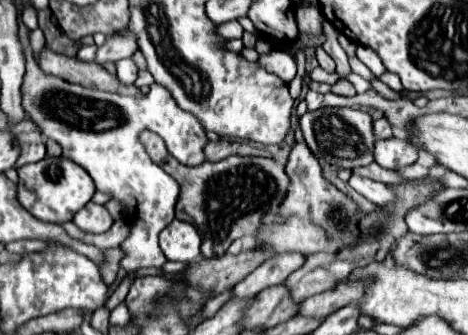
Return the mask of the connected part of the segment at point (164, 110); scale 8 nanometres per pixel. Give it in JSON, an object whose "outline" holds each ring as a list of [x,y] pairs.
{"outline":[[[20,23],[20,41],[26,49],[26,75],[22,83],[24,111],[34,123],[40,123],[44,137],[54,139],[64,149],[66,159],[78,163],[92,177],[96,191],[120,201],[126,211],[130,233],[120,243],[120,249],[124,251],[120,269],[136,271],[140,267],[160,267],[166,259],[160,255],[158,235],[174,219],[174,205],[180,189],[166,171],[160,171],[160,167],[152,163],[140,141],[140,133],[156,131],[164,139],[170,155],[178,161],[184,165],[202,165],[206,161],[204,147],[208,143],[206,129],[194,115],[176,107],[170,91],[158,83],[152,83],[150,93],[142,97],[124,97],[72,85],[40,71],[32,57],[28,27],[24,23]]]}

